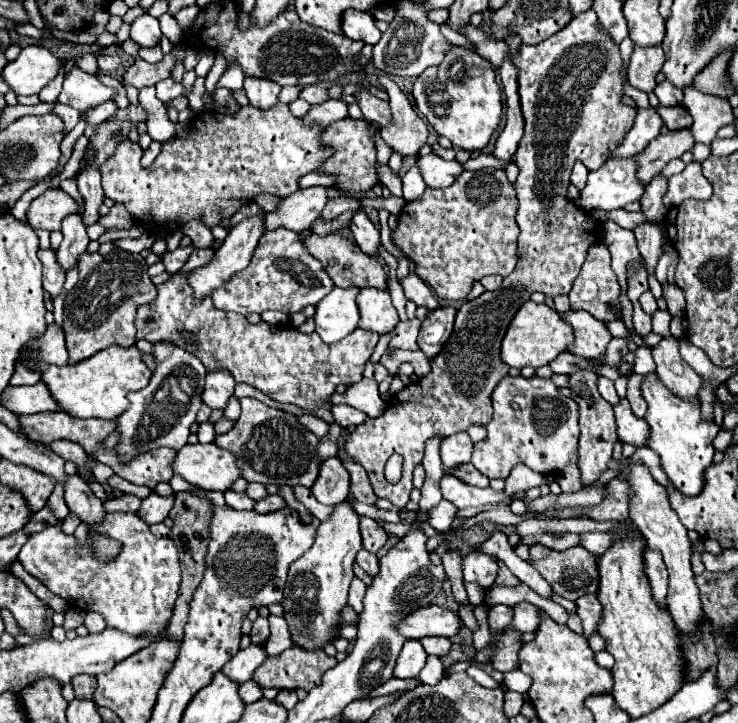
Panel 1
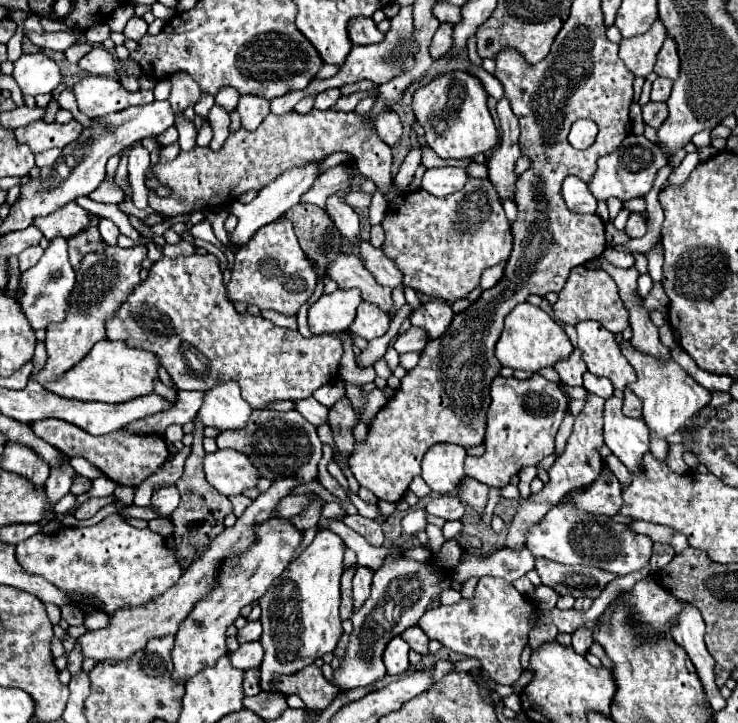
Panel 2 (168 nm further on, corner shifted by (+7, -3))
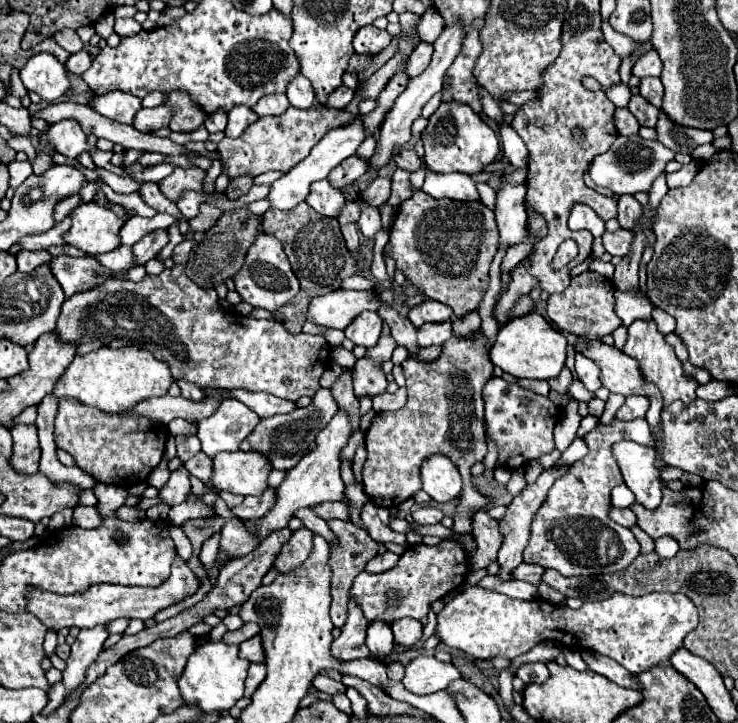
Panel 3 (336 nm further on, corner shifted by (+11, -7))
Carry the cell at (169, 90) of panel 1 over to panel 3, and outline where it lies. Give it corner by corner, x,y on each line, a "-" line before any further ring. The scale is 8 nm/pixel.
113,90
113,92
101,94
101,96
95,94
91,98
91,104
99,114
103,114
103,116
119,122
119,124
131,124
133,116
141,108
141,98
127,94
127,92

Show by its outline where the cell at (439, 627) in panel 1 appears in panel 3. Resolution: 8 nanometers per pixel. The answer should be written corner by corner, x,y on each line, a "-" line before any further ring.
471,586
463,592
459,592
457,596
453,596
443,610
437,614
437,628
435,628
435,636
449,648
461,650
465,654
469,654
471,658
517,658
525,652
529,652
531,646
543,642
543,640
557,640
563,646
569,648
587,648
599,654
605,654
613,660
617,660
621,666
625,666
631,674
639,674
651,666
657,664
667,664
669,656
681,648
683,638
695,630
699,624
699,614
695,604
691,604
691,600
683,594
667,594
667,592
653,592
647,596
627,596
621,592
615,592
609,600
603,602
585,602
579,610
571,610
571,608
563,608
563,606
553,606
547,604
545,600
513,600
497,590
487,590
483,586

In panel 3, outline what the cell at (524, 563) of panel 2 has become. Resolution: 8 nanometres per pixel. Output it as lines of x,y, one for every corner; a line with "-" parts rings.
519,564
515,570
513,570
513,574
511,574
511,578
513,580
525,580
525,582
529,582
529,584
539,584
541,582
541,574
543,574
543,568
541,566
533,566
533,564

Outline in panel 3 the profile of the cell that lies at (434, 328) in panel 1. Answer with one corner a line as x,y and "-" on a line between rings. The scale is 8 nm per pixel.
425,300
419,306
409,310
409,320
419,328
425,322
433,322
433,324
441,324
447,322
451,318
451,308
447,304
441,302
433,302
433,300

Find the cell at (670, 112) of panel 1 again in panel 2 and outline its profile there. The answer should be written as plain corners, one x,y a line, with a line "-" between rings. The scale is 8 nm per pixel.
647,102
643,106
643,120
645,120
645,124
653,126
655,130
665,122
667,114
669,114
667,104
663,104
663,102

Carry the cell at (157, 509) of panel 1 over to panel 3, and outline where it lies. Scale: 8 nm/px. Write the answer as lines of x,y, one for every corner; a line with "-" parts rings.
179,468
179,470
171,472
169,482
159,490
159,498
161,498
161,502
165,502
171,508
171,506
185,502
189,490
191,490
189,472
185,468

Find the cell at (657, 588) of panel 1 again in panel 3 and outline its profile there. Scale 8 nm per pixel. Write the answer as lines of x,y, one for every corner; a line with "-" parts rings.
645,418
621,422
613,420
611,426
597,426
583,438
589,446
589,454
575,462
569,476
563,476
553,484
549,496
541,508
541,516
533,522
529,546
523,552
527,564
539,564
543,568
555,568
563,576
589,576
589,574
615,574
625,570
639,556
639,542
629,528
623,528
609,520
611,488
623,484
617,462
611,454
611,444
619,440
633,440
637,444
655,446
655,438

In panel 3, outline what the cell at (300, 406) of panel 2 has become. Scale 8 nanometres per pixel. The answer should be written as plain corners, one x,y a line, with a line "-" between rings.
231,390
231,398
241,400
243,404
247,404
255,414
259,414
261,418
267,416
275,416
275,414
289,414
293,410
297,410
297,404
291,400
281,400
277,396
265,394
265,392
245,392
245,390

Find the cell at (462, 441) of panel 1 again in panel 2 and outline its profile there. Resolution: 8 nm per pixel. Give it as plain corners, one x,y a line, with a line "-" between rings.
435,444
423,456
421,478
435,494
449,494
465,478
465,456
465,448
457,444

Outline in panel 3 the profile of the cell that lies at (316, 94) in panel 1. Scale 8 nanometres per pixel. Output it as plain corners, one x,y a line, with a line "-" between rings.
341,86
341,88
333,90
333,92
327,96
325,106
329,106
329,108
345,108
345,106
353,100
353,96
355,96
353,90
349,90
347,86

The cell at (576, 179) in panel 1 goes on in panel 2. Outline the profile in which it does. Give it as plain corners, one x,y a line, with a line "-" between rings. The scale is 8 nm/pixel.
569,176
563,182
563,198
567,208
577,214
595,214
597,210
597,200
593,200
589,186
575,176

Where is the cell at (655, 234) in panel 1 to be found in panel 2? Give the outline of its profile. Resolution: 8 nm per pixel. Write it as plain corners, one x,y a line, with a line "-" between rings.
631,212
631,214
629,214
629,220
627,220
625,232
627,232
631,238
641,238
641,236
647,232
645,216
643,216
643,214
637,214
637,212

